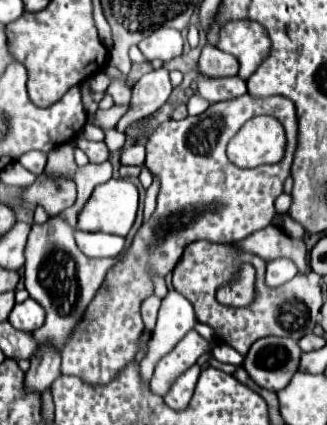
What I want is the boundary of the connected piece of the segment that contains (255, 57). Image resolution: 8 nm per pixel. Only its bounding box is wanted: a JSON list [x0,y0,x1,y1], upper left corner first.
[218,21,270,81]

